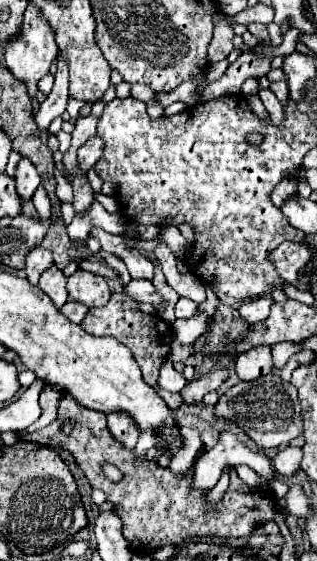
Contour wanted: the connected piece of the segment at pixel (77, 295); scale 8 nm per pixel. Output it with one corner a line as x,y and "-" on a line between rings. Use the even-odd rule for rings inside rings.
77,269
67,279
67,291
69,291
71,299
75,299
87,307
101,307
111,297
107,281
99,275
93,275
83,269

